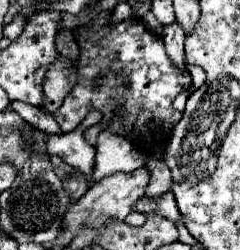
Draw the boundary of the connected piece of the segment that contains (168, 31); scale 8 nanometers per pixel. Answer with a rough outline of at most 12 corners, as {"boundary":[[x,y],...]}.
{"boundary":[[177,23],[163,29],[167,55],[187,71],[185,33]]}

